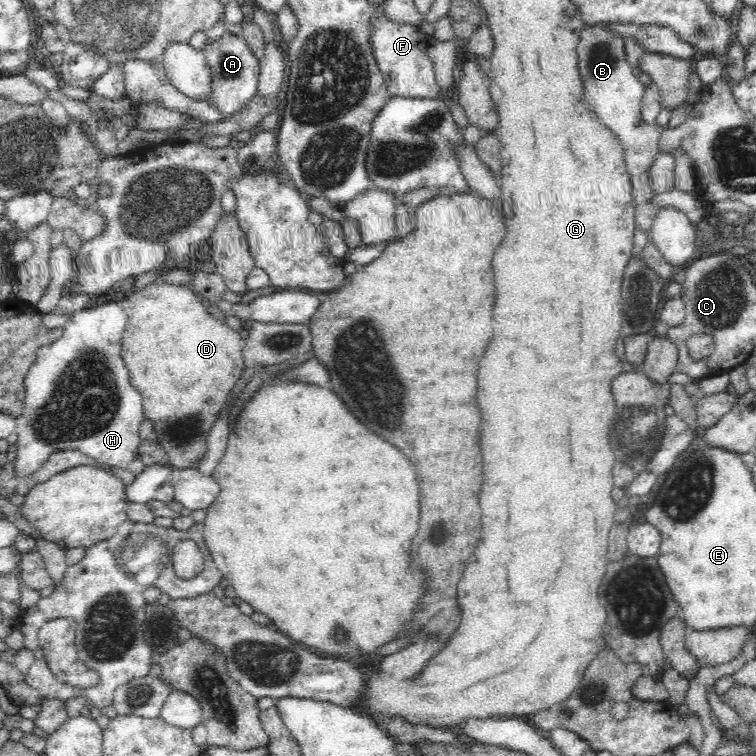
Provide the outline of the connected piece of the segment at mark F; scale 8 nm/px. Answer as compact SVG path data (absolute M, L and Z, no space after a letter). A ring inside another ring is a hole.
M375 4L377 11L369 22L369 37L371 50L374 58L386 79L386 88L391 97L404 97L411 99L436 99L445 92L436 82L433 62L428 56L427 50L432 38L422 33L417 25L406 22L398 22L382 11L382 4Z

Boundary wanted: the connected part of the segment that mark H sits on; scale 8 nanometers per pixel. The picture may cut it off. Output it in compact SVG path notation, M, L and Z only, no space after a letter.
M119 300L100 306L86 307L71 314L58 340L44 344L36 350L36 360L26 372L25 399L22 415L15 418L17 451L12 455L15 476L34 474L58 451L80 451L94 460L104 461L113 468L128 468L137 458L142 418L142 396L130 388L126 380L126 364L118 356L122 348L122 332L126 328L126 314Z

